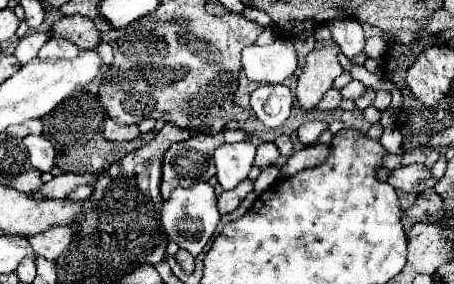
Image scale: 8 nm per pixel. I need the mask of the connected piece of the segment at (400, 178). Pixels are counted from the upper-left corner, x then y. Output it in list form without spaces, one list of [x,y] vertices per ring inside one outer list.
[[[434,150],[432,154],[428,154],[428,160],[424,164],[412,164],[412,166],[404,166],[404,168],[396,168],[388,174],[388,184],[392,184],[396,190],[402,192],[416,192],[418,182],[430,178],[428,172],[432,168],[432,164],[438,160],[438,150]]]

